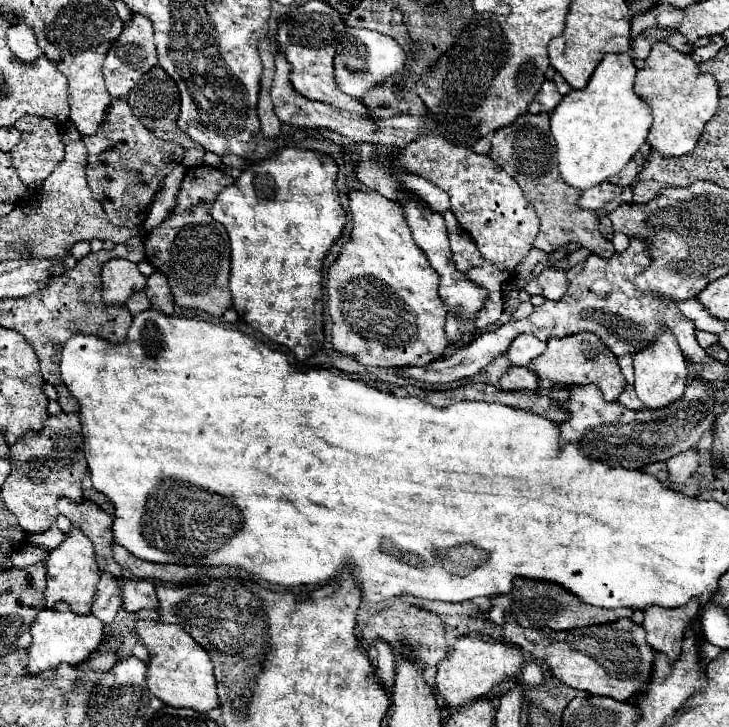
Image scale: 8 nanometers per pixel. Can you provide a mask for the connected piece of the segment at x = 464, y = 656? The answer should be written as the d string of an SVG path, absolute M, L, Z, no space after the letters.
M464 635L454 641L452 651L436 667L436 693L448 707L462 707L490 693L490 689L506 679L512 679L522 665L518 647L492 639L488 635Z

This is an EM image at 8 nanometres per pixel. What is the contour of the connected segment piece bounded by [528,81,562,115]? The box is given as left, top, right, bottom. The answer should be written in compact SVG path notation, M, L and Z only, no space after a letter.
M544 81L540 93L534 97L534 101L532 101L532 105L530 105L528 111L534 113L534 115L544 113L544 111L550 113L550 111L556 109L556 105L560 103L560 99L562 99L562 95L556 91L556 85L552 81Z

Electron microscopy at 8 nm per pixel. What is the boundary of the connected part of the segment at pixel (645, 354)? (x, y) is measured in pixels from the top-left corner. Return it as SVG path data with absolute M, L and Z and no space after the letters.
M662 327L656 339L634 355L634 375L636 375L636 383L634 383L636 393L644 403L644 407L648 409L662 409L682 397L688 381L688 365L670 329Z

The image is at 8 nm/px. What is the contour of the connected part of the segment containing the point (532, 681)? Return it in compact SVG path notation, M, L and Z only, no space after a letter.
M526 663L524 671L522 671L522 683L524 685L538 685L538 683L542 683L542 679L544 679L544 673L542 673L540 665Z

